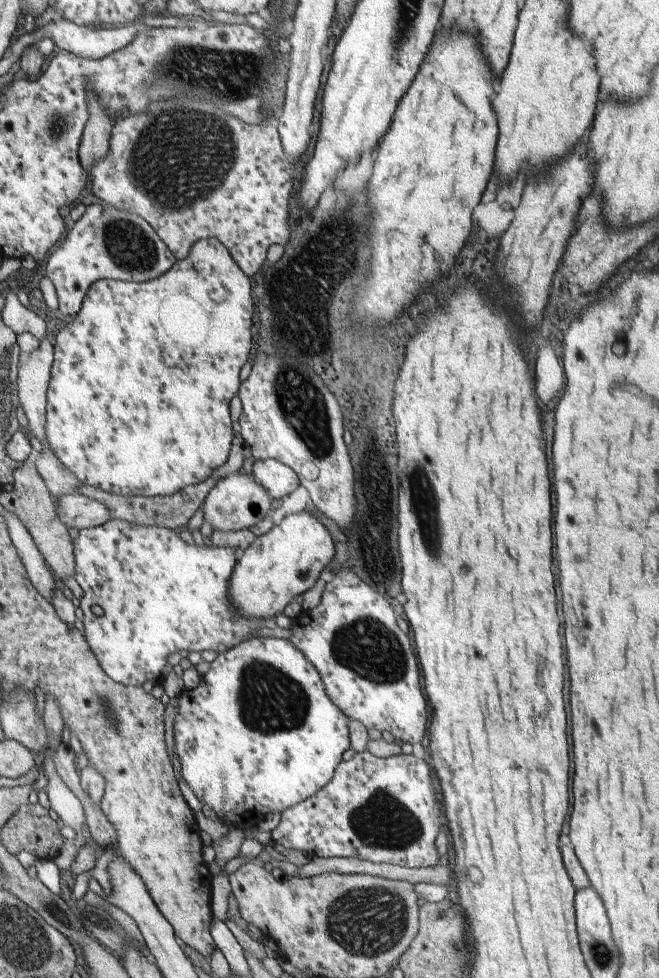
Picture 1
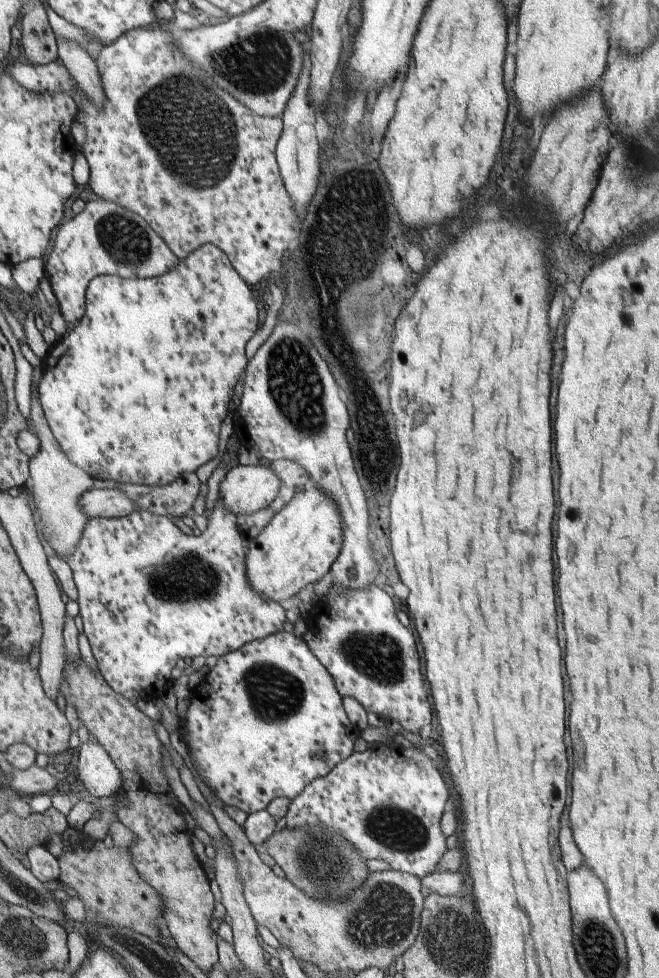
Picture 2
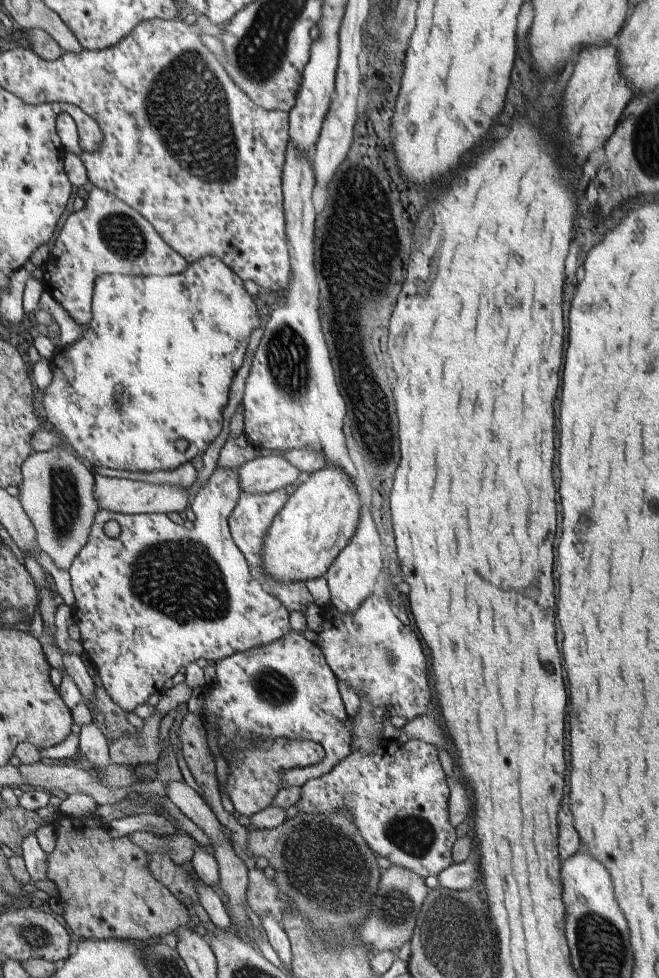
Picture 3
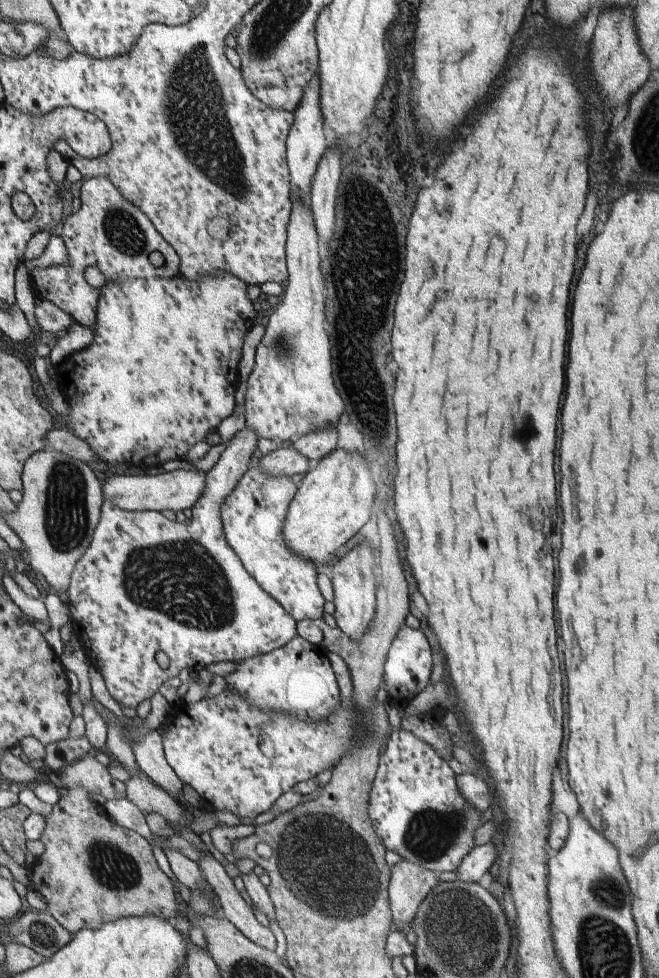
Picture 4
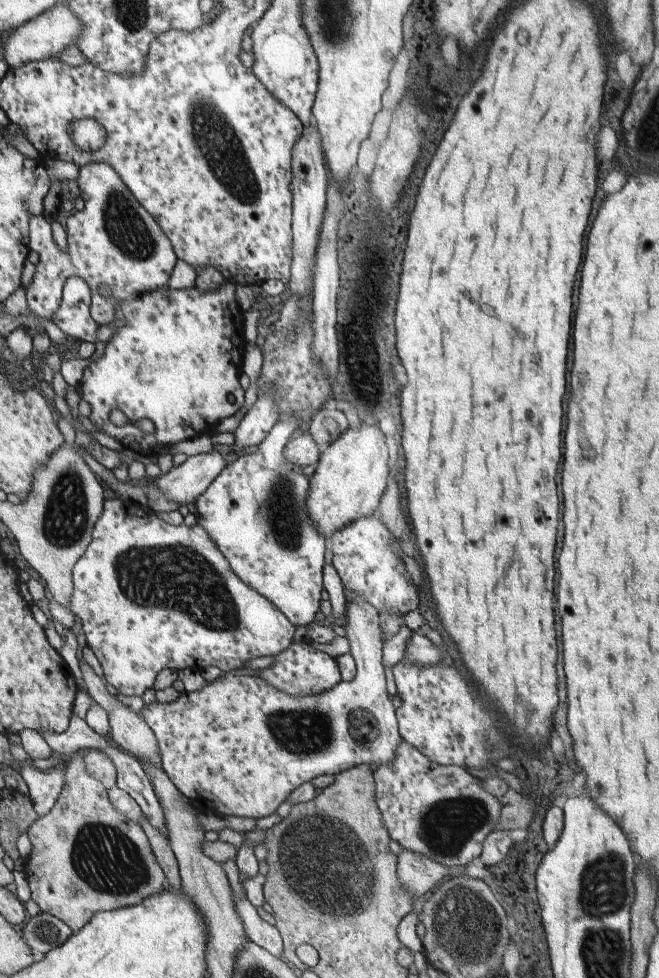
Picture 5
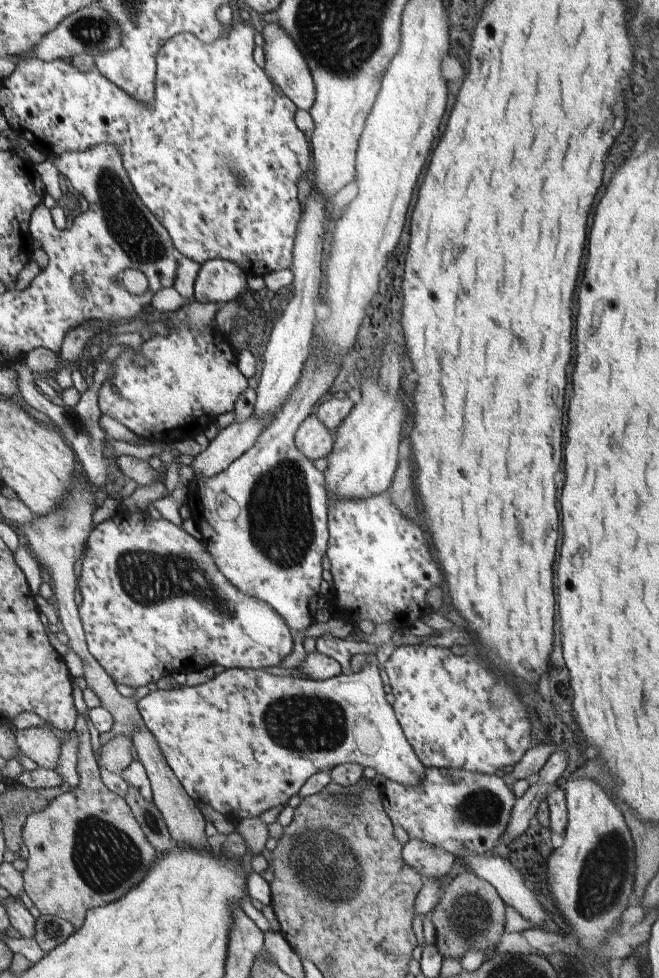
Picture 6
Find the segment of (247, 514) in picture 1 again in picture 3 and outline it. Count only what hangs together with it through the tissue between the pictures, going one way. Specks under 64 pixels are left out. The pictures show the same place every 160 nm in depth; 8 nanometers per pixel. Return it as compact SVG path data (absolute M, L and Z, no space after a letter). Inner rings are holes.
M271 453L246 461L238 468L237 473L241 492L253 495L284 489L300 474L286 459L275 457Z

